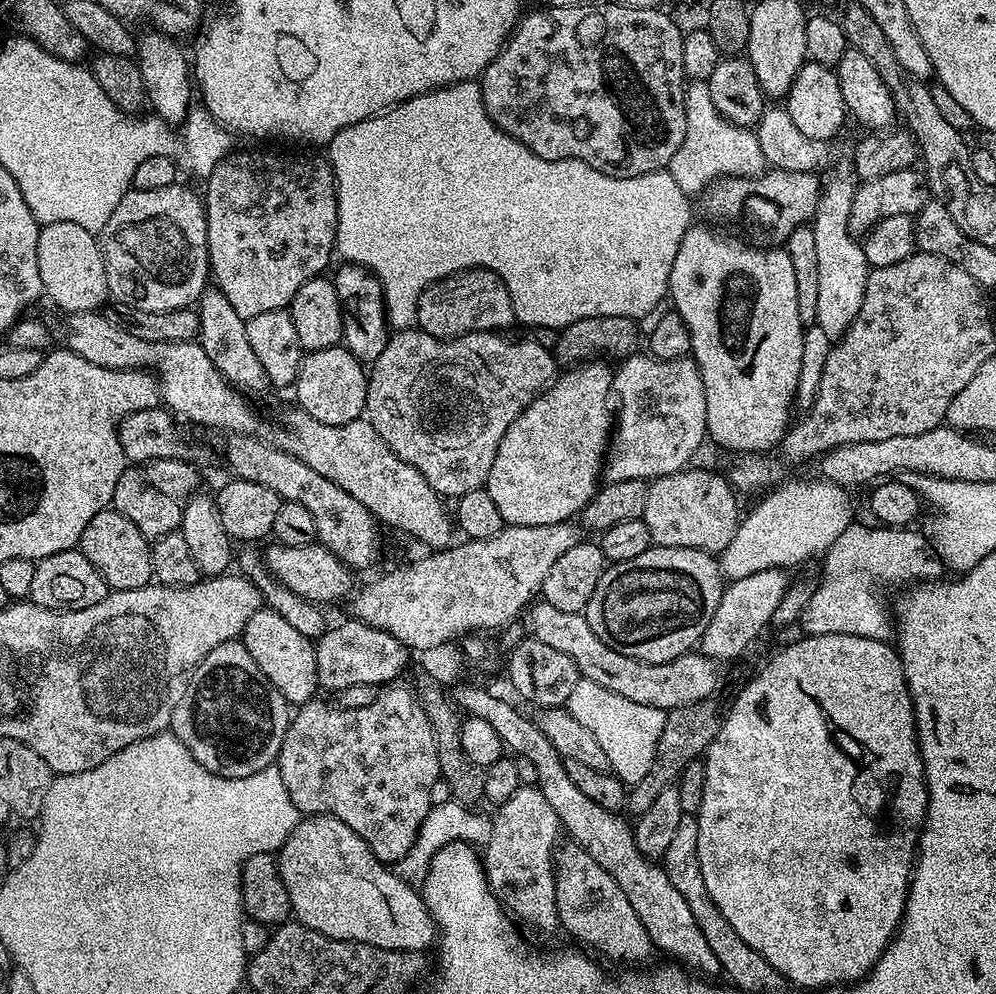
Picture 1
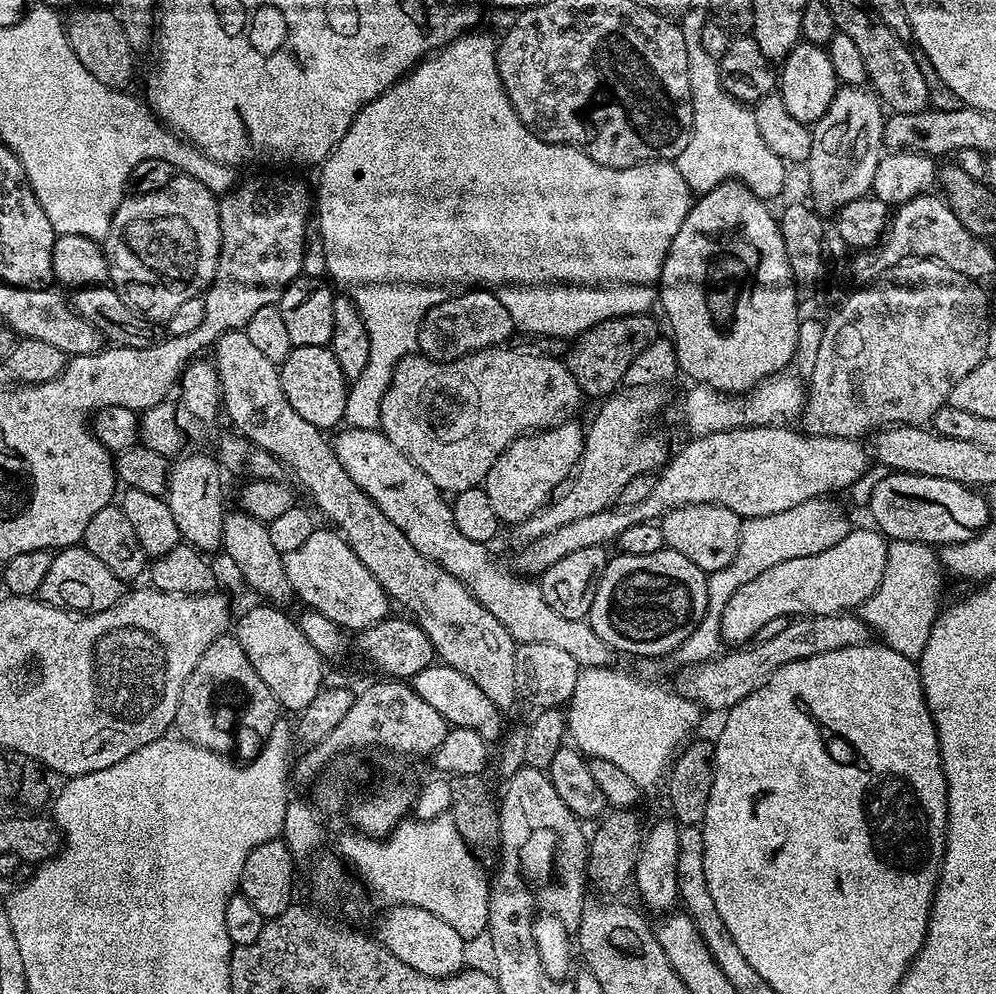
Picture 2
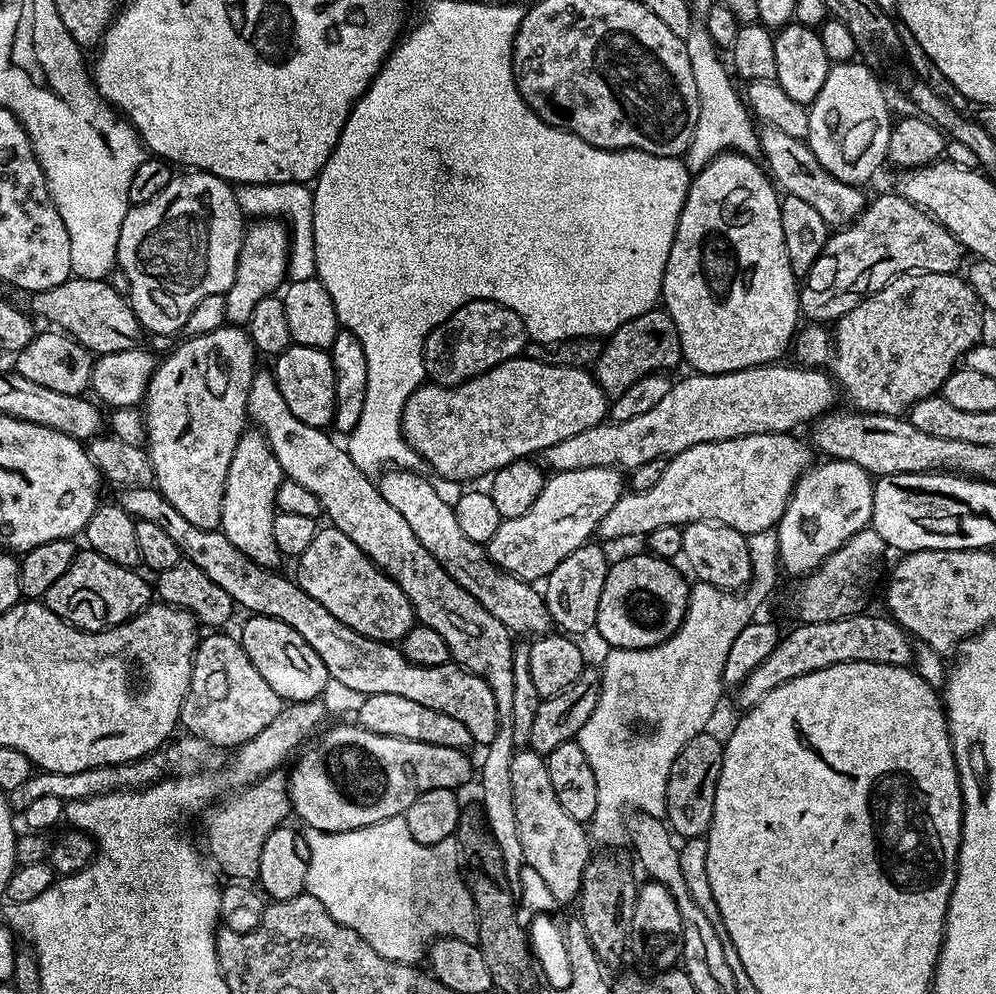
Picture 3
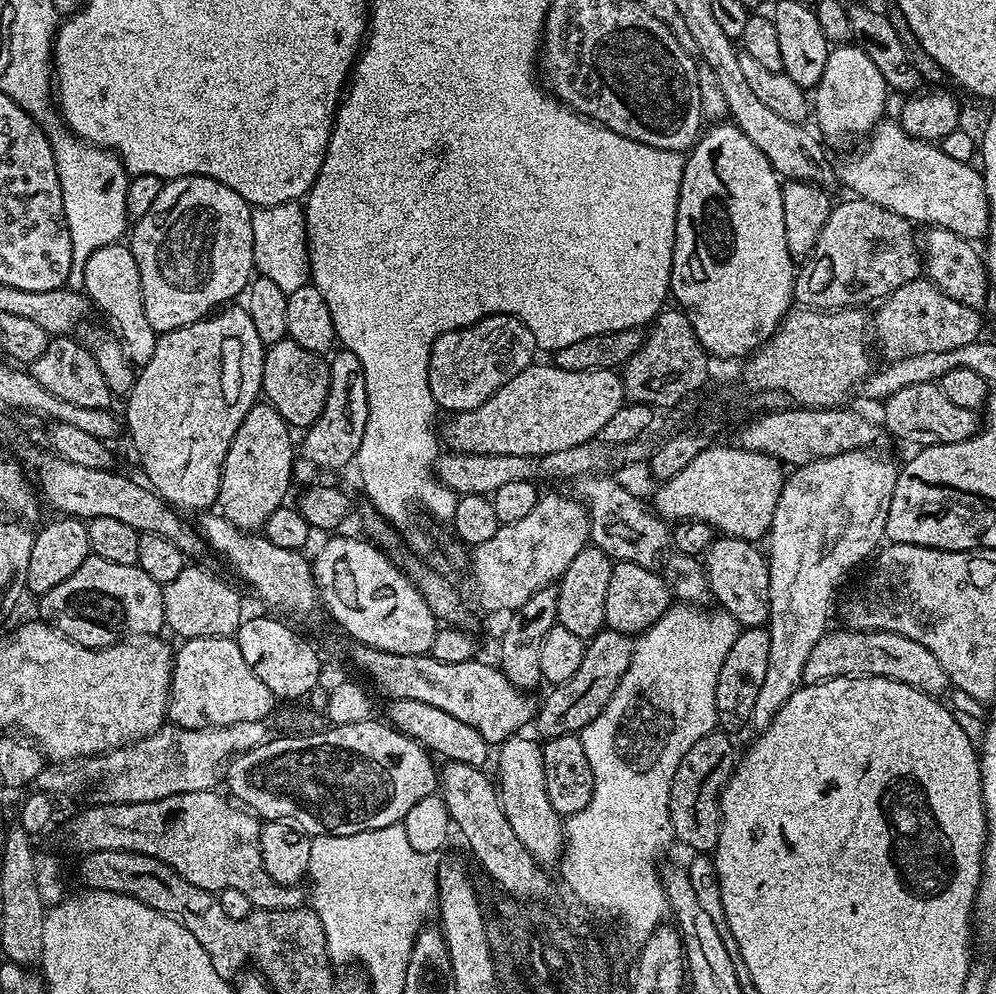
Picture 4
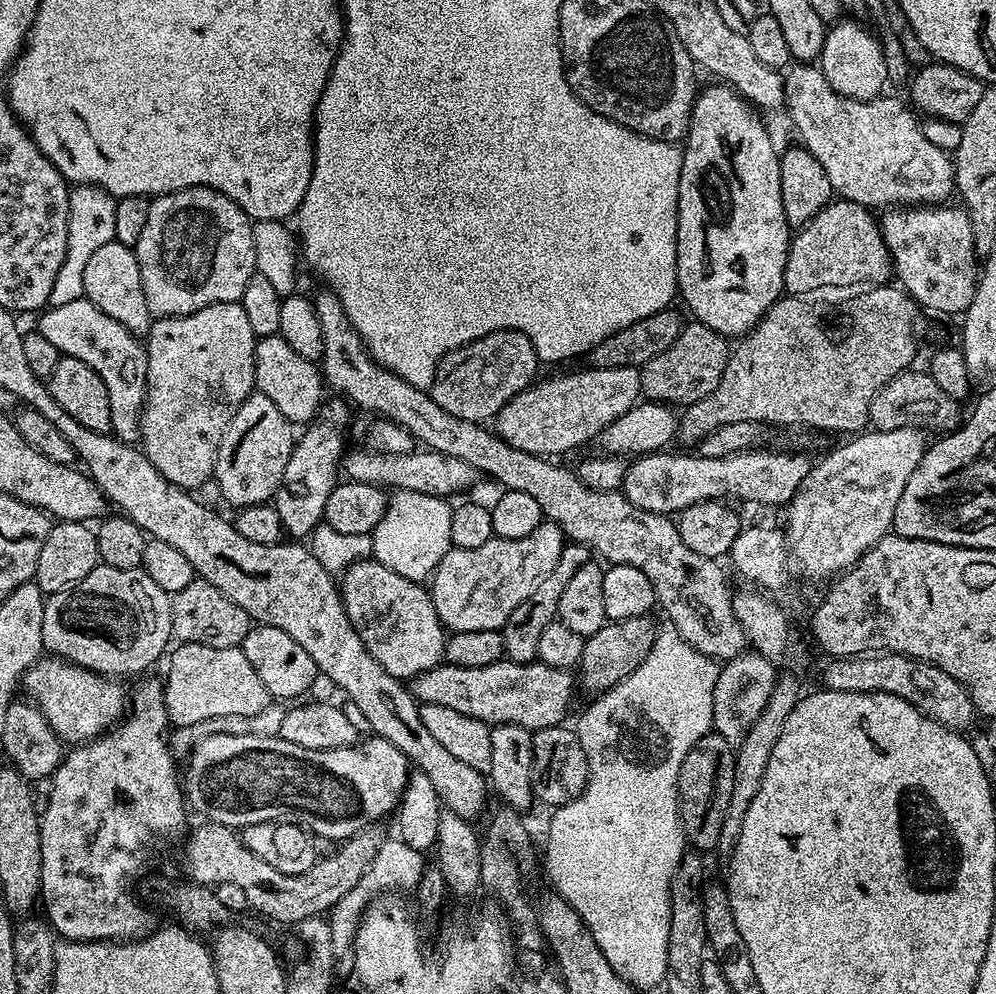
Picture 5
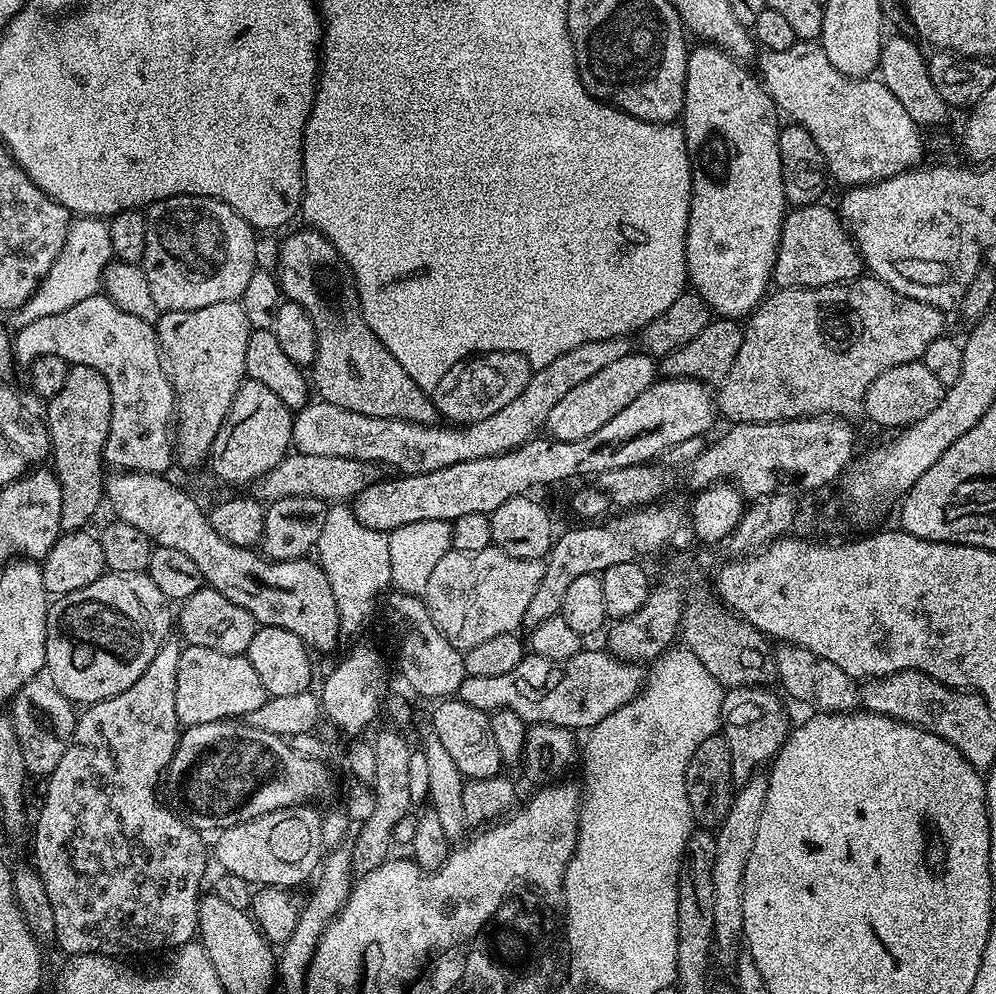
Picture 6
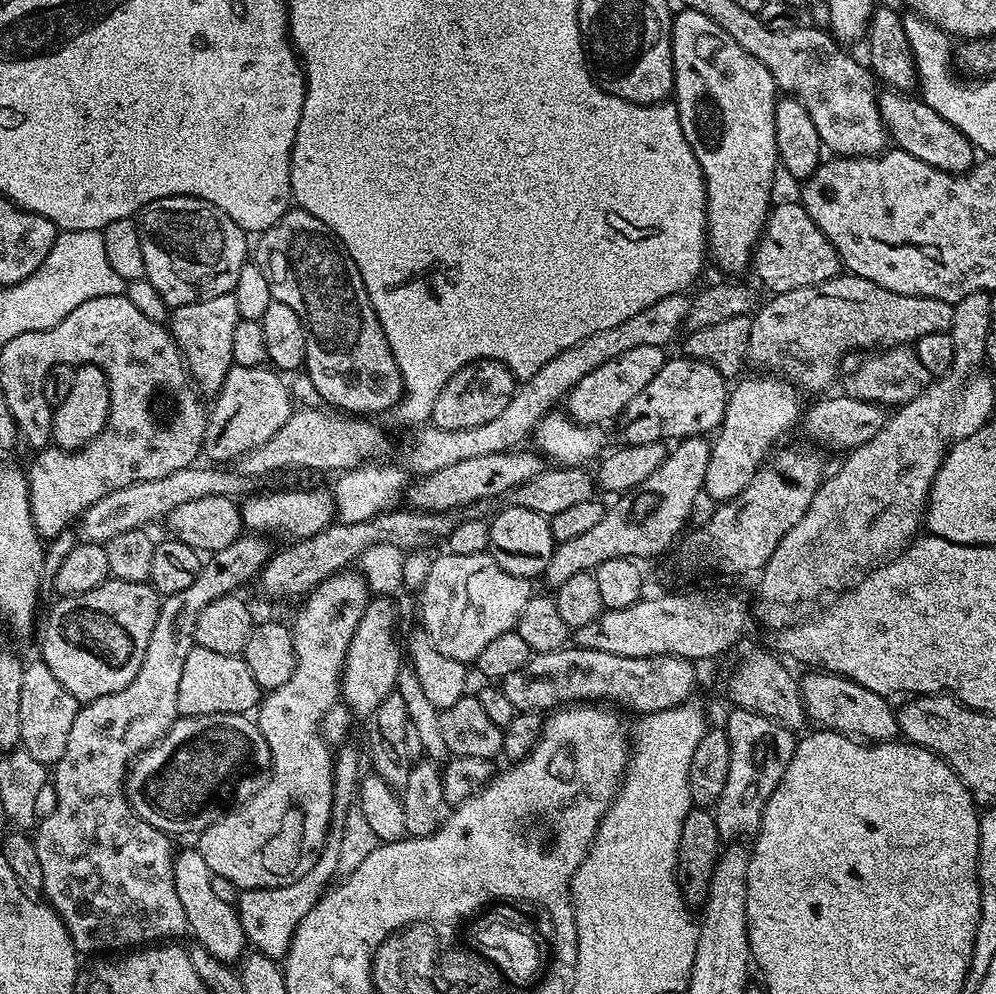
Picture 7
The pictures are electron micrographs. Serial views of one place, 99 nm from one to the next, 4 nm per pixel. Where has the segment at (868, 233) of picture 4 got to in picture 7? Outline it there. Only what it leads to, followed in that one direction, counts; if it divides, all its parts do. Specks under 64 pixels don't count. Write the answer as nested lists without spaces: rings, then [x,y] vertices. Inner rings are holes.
[[[777,203],[768,213],[768,221],[760,240],[756,243],[750,261],[751,267],[756,267],[756,276],[769,288],[769,293],[775,294],[786,290],[812,288],[827,280],[841,275],[840,256],[834,250],[830,238],[822,234],[820,227],[806,214],[804,205]]]

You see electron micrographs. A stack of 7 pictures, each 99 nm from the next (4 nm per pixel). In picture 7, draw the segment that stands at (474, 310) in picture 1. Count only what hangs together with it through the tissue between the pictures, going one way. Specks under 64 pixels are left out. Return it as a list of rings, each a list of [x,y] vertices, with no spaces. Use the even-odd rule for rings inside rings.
[[[478,360],[475,364],[467,364],[462,370],[442,386],[438,398],[432,401],[431,427],[442,430],[470,430],[474,426],[482,426],[482,422],[490,422],[490,418],[498,418],[506,406],[510,406],[510,398],[516,393],[518,381],[512,371],[496,360]]]

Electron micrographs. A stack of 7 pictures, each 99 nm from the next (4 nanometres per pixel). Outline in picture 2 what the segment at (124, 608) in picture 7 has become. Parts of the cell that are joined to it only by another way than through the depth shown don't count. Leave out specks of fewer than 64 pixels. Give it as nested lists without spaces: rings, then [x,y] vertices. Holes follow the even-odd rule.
[[[73,546],[59,549],[53,555],[50,562],[50,571],[46,574],[46,579],[42,582],[38,596],[44,603],[53,604],[55,608],[64,608],[68,612],[87,614],[89,612],[110,610],[110,606],[114,606],[120,601],[120,597],[125,595],[125,592],[125,581],[118,579],[114,574],[110,574],[110,569],[103,562],[98,562],[98,558],[94,558],[94,554],[90,554],[87,548]]]

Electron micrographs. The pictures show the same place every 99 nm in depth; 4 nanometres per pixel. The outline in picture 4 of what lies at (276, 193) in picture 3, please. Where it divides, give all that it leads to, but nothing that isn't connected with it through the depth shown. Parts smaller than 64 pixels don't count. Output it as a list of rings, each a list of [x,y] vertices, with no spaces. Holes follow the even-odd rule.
[[[284,203],[268,208],[255,207],[251,225],[254,237],[253,269],[259,275],[277,283],[286,294],[309,283],[311,272],[303,207],[299,203]]]

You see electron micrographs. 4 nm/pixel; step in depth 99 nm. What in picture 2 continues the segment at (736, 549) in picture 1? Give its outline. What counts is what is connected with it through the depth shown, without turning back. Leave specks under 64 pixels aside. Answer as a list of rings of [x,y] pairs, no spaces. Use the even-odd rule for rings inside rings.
[[[817,498],[807,500],[790,510],[782,510],[782,514],[766,514],[762,518],[744,520],[740,526],[740,545],[738,554],[734,554],[734,562],[717,572],[707,573],[708,577],[708,615],[704,616],[695,630],[682,642],[678,649],[680,664],[687,666],[699,664],[701,660],[715,660],[722,652],[720,636],[720,615],[723,608],[744,583],[758,577],[764,570],[777,566],[787,559],[805,558],[828,550],[835,543],[846,538],[850,531],[848,520],[831,504],[831,499]]]

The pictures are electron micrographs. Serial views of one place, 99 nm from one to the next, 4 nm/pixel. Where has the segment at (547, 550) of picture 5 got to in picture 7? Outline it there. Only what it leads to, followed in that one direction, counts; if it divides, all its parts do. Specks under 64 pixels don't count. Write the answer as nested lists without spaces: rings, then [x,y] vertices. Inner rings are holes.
[[[488,552],[482,554],[443,554],[436,556],[430,566],[430,574],[426,574],[426,582],[419,589],[420,616],[424,619],[422,631],[434,642],[434,646],[446,658],[456,660],[465,666],[471,665],[498,638],[498,634],[506,634],[513,631],[522,614],[526,602],[534,594],[532,580],[523,580],[514,574],[506,574],[498,566],[498,562]]]

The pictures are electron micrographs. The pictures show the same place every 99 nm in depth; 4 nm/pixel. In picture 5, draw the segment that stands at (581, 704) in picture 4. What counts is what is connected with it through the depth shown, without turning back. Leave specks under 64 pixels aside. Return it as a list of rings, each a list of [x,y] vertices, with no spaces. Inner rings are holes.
[[[646,615],[625,620],[609,620],[602,626],[602,630],[598,630],[598,634],[587,637],[578,665],[579,687],[592,692],[591,694],[603,694],[630,674],[634,674],[634,670],[638,670],[638,666],[646,662],[646,654],[650,654],[656,641],[658,625],[652,619],[651,615]]]

